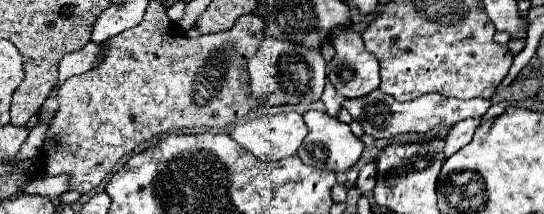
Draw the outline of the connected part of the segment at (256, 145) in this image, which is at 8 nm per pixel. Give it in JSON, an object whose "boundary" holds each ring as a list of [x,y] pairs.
{"boundary":[[[287,112],[287,114],[265,114],[255,120],[247,120],[243,124],[237,124],[235,130],[231,132],[231,138],[255,154],[259,160],[281,160],[287,156],[293,156],[297,148],[301,146],[303,138],[307,136],[307,126],[303,122],[303,116],[297,112]]]}

